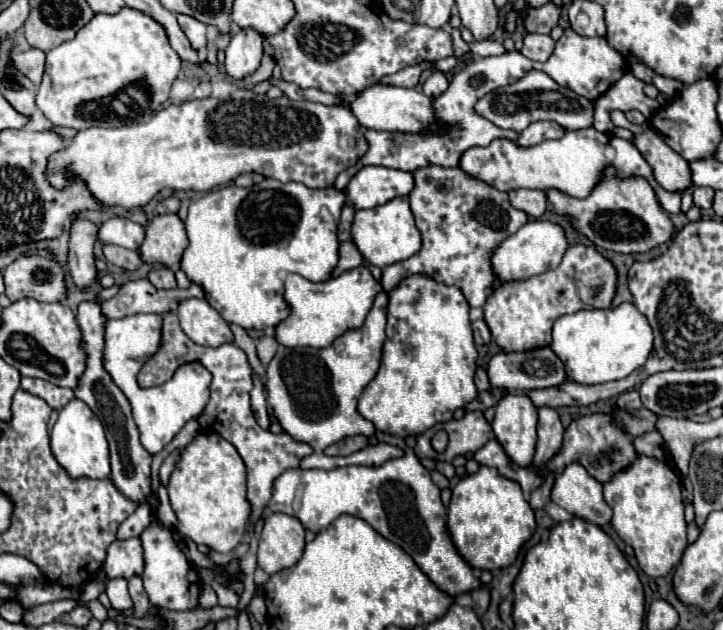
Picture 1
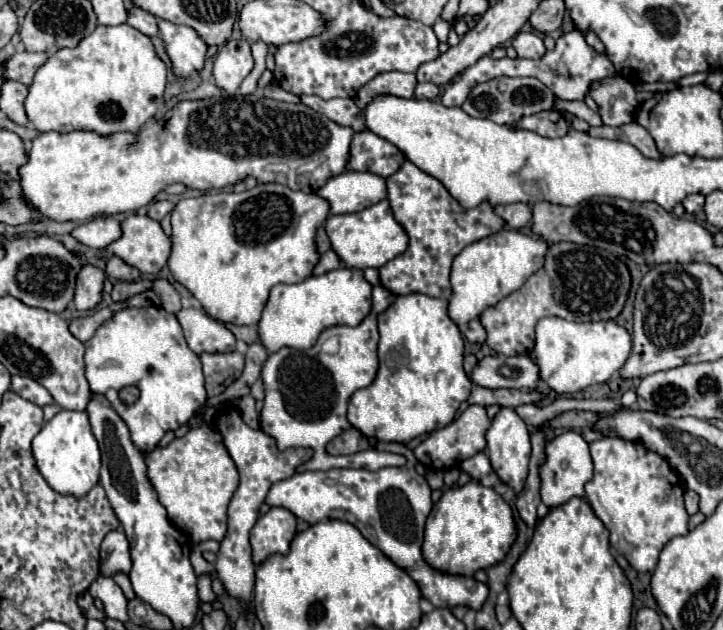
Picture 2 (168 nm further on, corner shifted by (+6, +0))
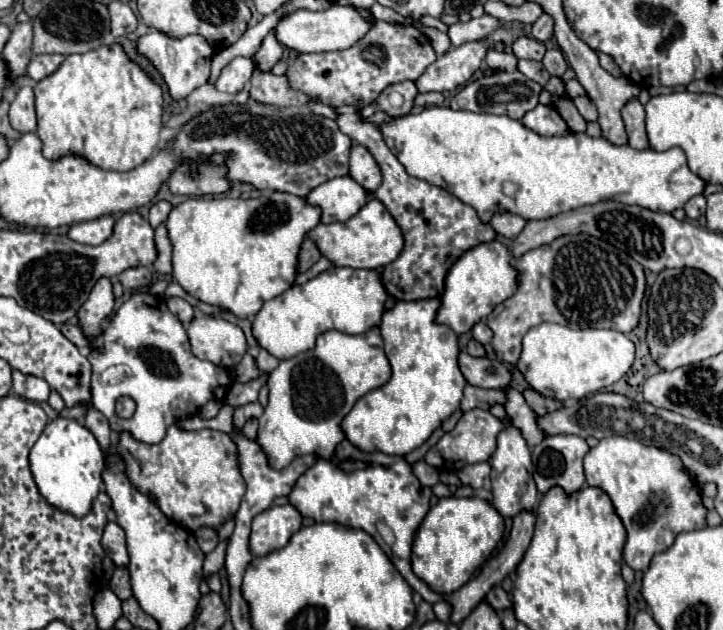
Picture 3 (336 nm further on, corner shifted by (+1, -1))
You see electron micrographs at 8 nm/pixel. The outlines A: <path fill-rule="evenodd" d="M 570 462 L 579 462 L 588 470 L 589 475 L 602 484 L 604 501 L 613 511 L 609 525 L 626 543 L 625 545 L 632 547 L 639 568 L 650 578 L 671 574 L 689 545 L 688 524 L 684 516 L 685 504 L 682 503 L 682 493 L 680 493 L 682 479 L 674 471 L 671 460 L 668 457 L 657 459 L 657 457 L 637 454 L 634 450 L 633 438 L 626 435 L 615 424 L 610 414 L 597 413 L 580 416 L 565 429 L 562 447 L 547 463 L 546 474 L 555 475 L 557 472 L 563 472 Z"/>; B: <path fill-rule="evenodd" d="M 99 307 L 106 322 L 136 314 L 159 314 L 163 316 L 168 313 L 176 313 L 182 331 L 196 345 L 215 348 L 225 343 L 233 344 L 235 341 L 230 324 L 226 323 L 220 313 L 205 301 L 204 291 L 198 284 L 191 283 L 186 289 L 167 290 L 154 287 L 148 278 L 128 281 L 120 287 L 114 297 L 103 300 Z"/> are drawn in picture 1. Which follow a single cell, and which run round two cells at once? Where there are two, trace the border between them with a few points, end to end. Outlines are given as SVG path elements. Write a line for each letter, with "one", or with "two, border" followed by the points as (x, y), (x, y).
A: two, border (637, 454), (625, 469), (618, 470), (608, 481), (602, 484)
B: two, border (204, 299), (186, 298), (178, 305), (176, 312)

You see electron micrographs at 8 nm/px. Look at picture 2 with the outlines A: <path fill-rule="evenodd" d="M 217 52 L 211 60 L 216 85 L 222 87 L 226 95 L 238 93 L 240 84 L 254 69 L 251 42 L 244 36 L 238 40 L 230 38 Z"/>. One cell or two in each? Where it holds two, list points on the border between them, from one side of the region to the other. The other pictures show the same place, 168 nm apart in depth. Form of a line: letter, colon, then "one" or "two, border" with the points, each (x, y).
A: one

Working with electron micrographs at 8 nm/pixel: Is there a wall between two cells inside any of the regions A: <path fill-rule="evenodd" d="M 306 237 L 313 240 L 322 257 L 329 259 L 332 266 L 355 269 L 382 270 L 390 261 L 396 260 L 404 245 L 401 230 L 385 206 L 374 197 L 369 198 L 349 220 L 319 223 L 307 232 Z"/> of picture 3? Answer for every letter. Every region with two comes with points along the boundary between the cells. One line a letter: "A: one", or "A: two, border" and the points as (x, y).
A: one

